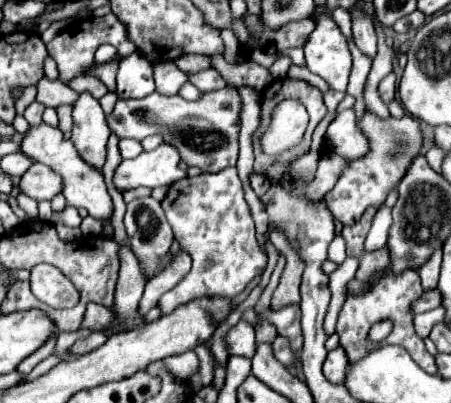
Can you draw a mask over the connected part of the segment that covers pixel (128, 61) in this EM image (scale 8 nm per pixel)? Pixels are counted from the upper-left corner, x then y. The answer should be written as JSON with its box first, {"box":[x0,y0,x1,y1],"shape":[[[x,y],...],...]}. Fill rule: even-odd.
{"box":[116,52,154,98],"shape":[[[134,52],[128,58],[122,58],[116,72],[116,86],[120,98],[144,98],[154,92],[152,64],[140,54]]]}

